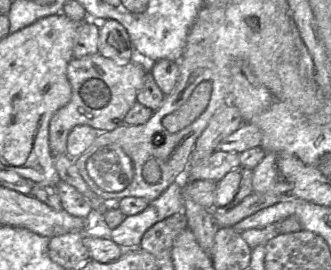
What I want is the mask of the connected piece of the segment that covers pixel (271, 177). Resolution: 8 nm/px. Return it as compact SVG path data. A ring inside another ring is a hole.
M265 153L262 160L253 169L253 192L290 194L291 184L279 170L273 153Z

